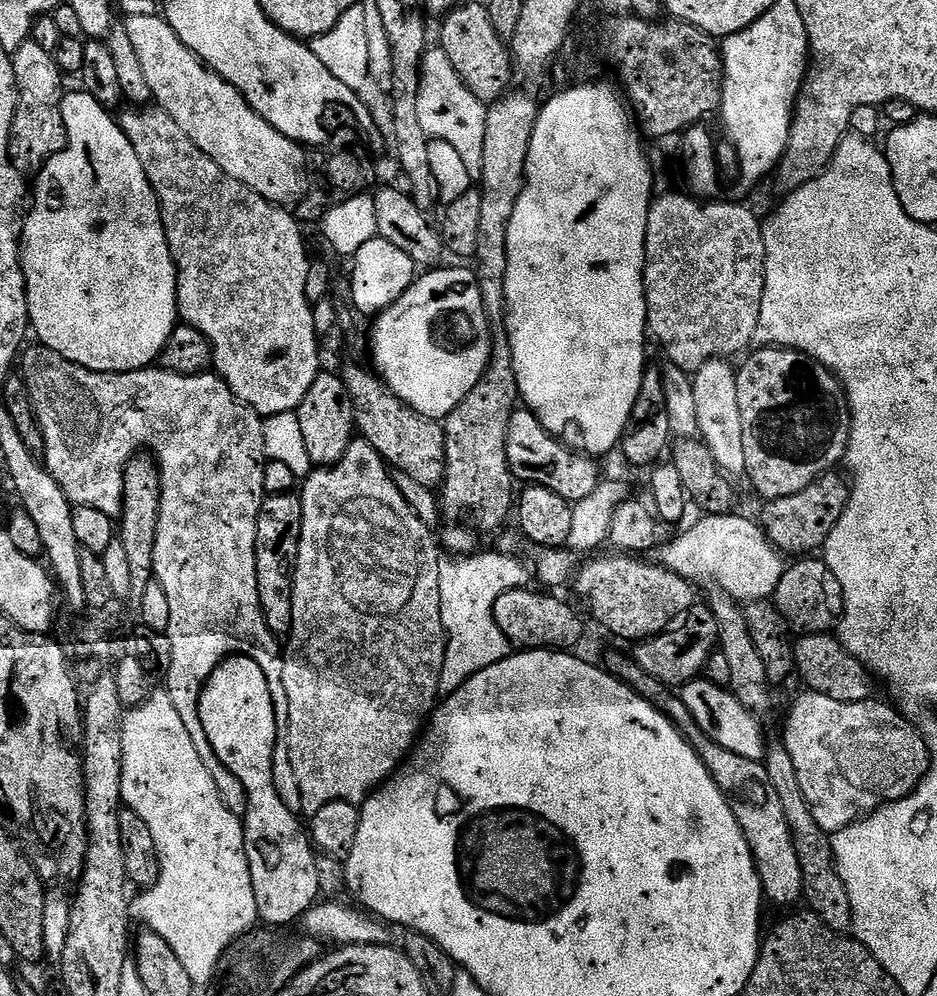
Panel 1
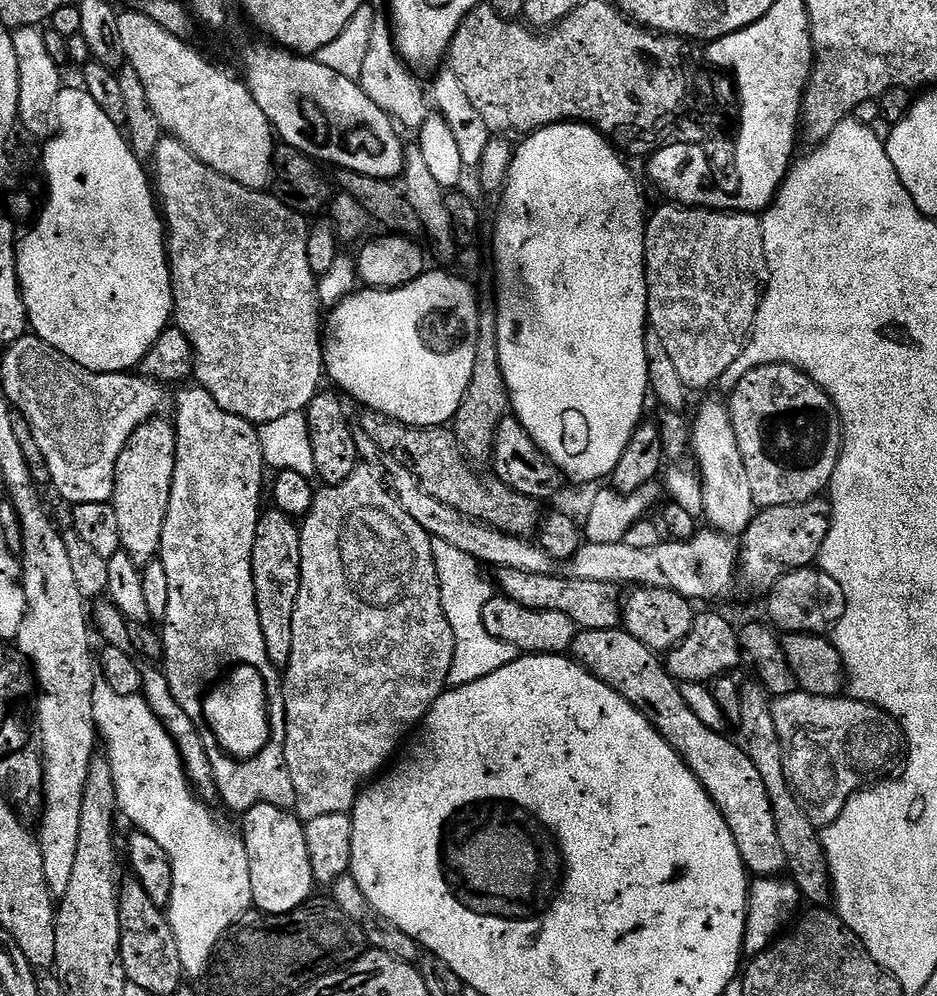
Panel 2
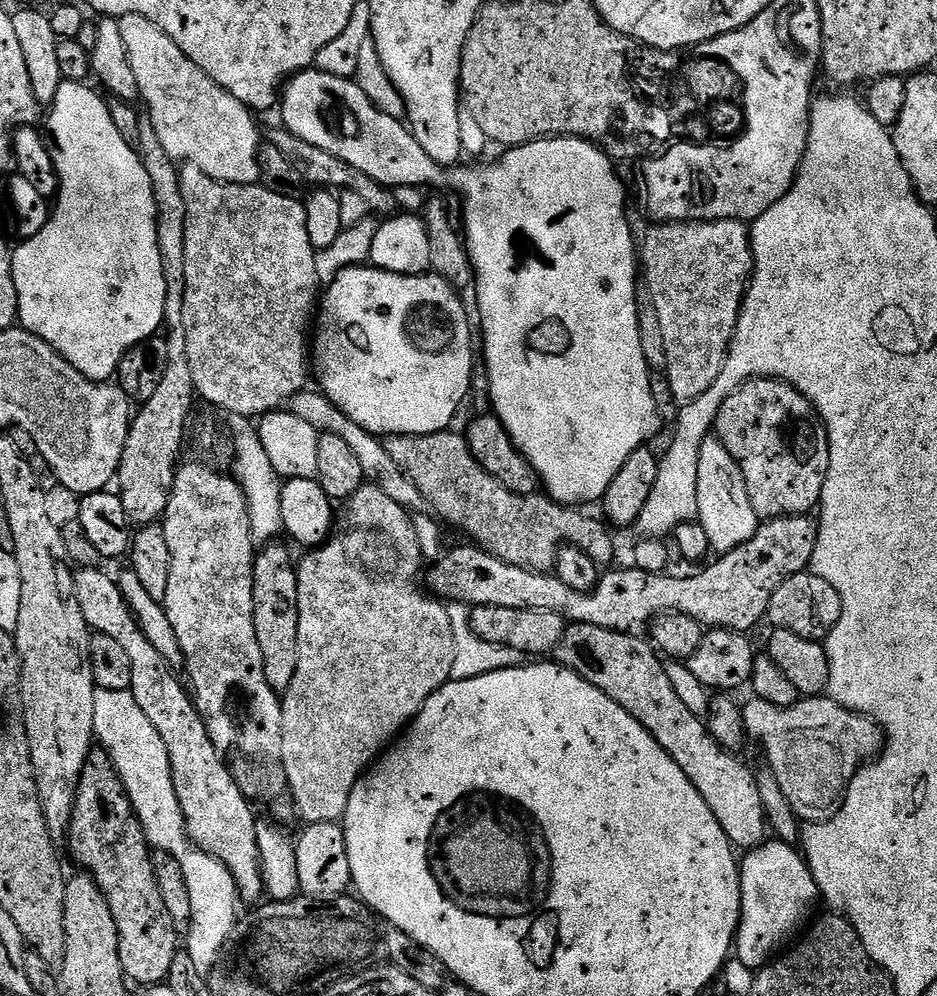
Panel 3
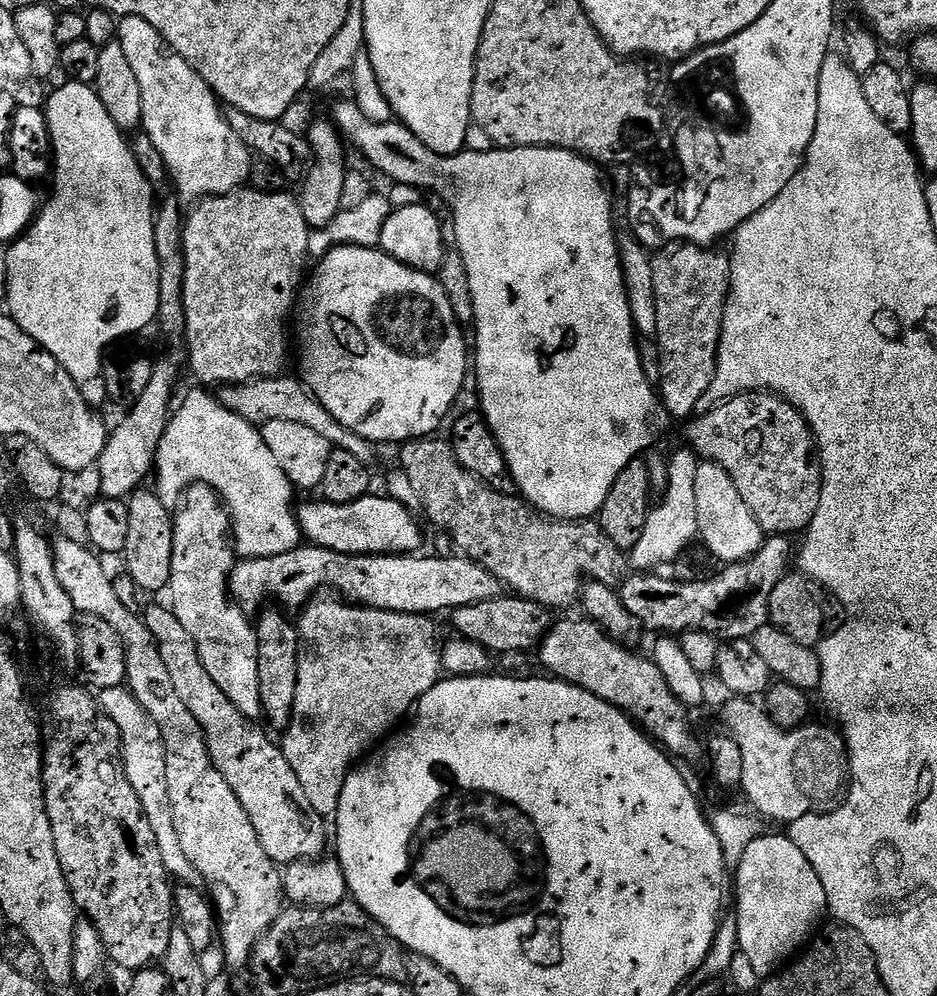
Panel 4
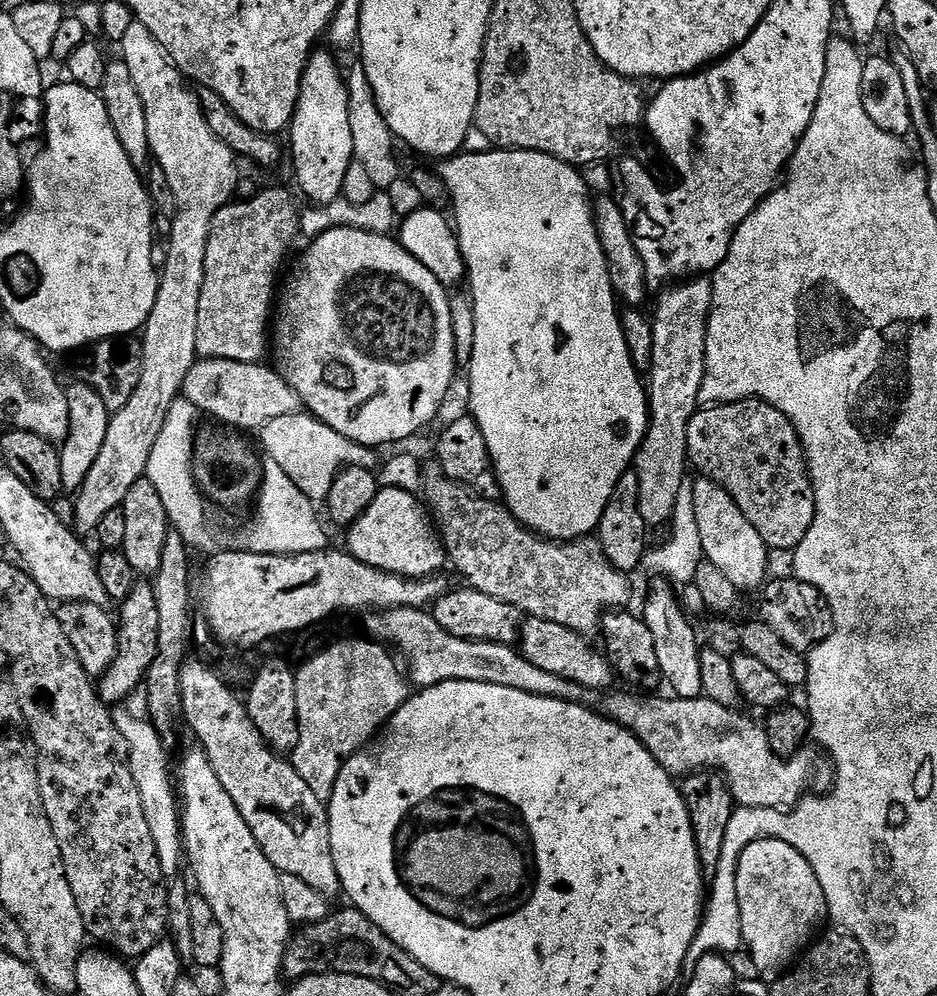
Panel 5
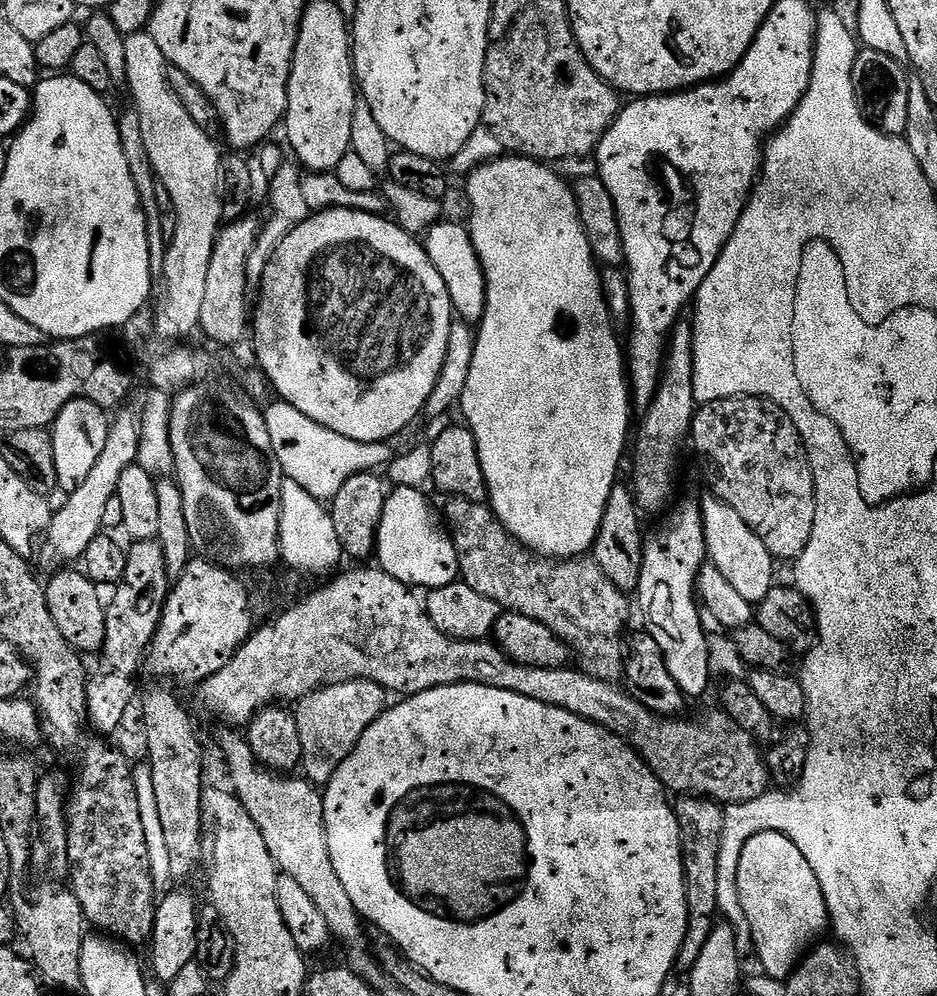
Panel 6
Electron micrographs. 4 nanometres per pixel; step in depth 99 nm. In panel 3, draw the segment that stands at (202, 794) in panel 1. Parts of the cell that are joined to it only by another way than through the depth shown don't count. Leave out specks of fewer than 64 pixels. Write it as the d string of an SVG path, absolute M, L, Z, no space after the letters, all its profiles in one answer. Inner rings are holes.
M96 689L94 736L99 747L112 759L149 845L153 849L172 854L182 866L191 904L186 951L193 959L194 968L201 975L205 975L212 971L213 965L221 957L224 947L233 935L236 904L238 905L239 899L233 875L220 860L206 854L188 839L182 806L179 805L178 794L174 790L166 742L162 742L150 718L142 714L142 706L138 706L131 691Z

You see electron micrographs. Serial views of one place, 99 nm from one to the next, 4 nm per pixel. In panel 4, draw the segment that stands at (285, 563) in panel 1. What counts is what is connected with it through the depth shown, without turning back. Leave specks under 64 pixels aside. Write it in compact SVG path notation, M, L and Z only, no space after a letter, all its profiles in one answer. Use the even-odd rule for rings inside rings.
M280 610L259 613L254 627L258 638L258 686L262 690L263 719L279 730L287 729L292 721L294 693L298 691L298 658L300 657L300 629L287 620Z

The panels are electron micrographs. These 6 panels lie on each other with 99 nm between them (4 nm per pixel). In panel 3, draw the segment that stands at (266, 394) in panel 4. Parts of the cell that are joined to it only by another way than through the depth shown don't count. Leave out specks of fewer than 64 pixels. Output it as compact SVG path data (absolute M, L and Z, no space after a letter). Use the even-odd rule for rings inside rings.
M319 390L298 392L288 399L286 408L287 411L297 415L298 418L302 418L307 425L312 426L319 434L338 434L340 438L345 439L346 443L353 448L355 456L358 457L358 462L362 465L365 477L371 483L378 485L383 492L390 494L390 498L394 498L394 502L398 502L409 510L420 510L425 507L418 486L414 486L414 482L410 482L410 478L402 470L402 466L398 462L394 462L394 458L390 458L384 440L366 430L362 430L362 426L358 426L358 422L346 418L346 414L342 410L338 410L338 406L334 406L334 402L330 402L330 398L323 392Z

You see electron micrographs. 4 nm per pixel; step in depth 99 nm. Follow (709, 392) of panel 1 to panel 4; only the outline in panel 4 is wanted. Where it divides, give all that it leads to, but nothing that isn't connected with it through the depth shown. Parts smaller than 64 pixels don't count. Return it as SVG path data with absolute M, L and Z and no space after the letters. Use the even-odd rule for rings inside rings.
M701 463L698 470L698 483L694 485L694 495L698 498L698 536L717 561L725 565L736 564L754 555L764 543L766 534L758 526L750 506L742 502L734 478L722 470L720 464Z

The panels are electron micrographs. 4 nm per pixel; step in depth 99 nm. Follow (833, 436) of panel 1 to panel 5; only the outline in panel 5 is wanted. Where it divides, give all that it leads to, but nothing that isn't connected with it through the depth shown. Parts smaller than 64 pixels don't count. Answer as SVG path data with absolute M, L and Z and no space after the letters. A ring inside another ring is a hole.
M764 399L701 407L686 430L688 458L705 480L722 485L769 549L791 553L814 522L816 499L794 426Z

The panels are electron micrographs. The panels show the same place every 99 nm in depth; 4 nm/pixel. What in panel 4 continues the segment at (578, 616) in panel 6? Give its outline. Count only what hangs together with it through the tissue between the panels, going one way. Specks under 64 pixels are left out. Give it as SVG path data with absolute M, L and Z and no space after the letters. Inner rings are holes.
M436 439L405 443L399 449L399 467L413 483L422 512L448 532L463 555L490 570L509 593L555 610L581 599L586 578L613 586L628 579L629 557L606 538L595 519L554 520L545 516L519 495L502 494L470 474L458 462L451 443Z

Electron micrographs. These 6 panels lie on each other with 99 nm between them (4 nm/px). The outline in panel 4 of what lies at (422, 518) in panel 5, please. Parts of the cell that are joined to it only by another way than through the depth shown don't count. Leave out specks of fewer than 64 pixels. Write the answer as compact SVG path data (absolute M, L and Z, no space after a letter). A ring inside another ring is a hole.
M369 494L349 504L330 504L323 498L312 500L309 504L299 505L298 519L303 539L317 548L329 548L342 554L359 556L361 554L416 554L421 551L420 543L424 536L416 525L413 509L402 506L402 502L393 500L387 494Z

